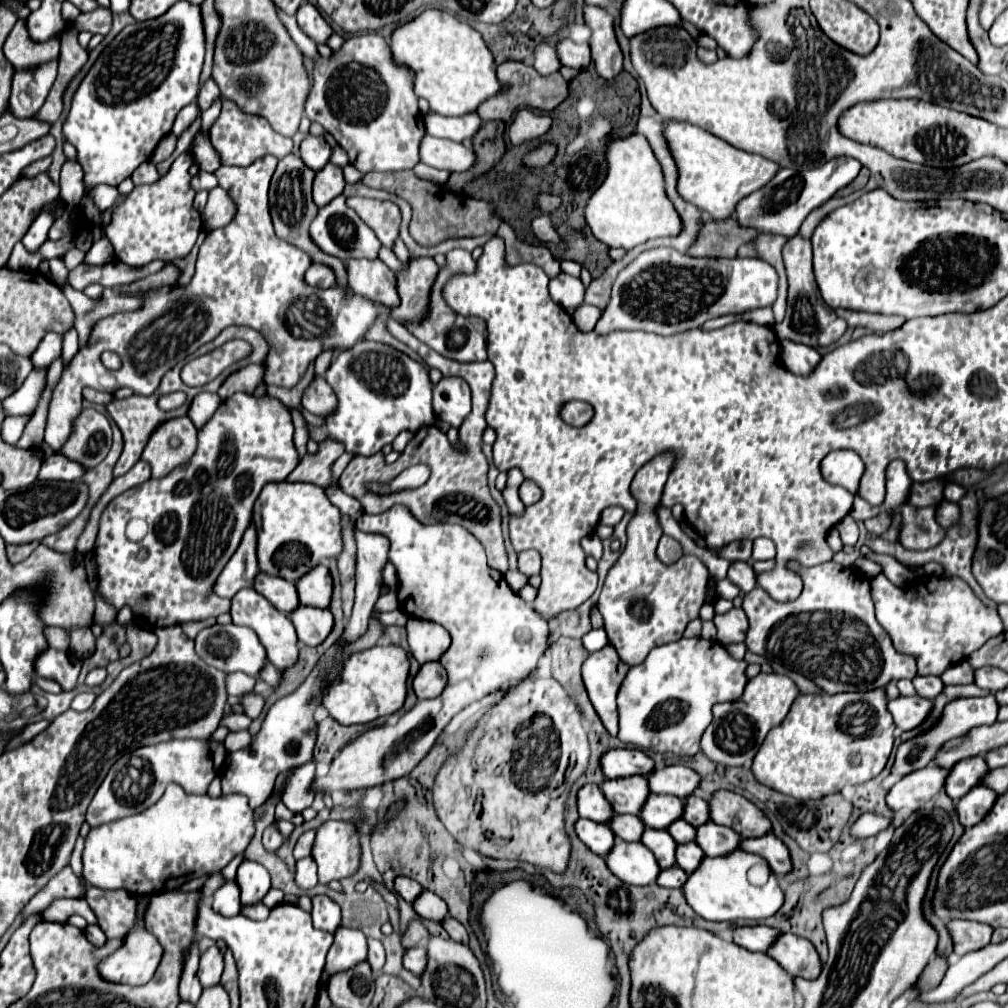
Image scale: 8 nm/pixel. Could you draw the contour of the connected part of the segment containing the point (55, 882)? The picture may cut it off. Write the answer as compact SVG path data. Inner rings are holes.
M67 865L45 887L41 887L41 891L37 891L33 895L33 899L27 903L27 907L23 909L23 913L25 913L25 917L29 917L31 913L43 913L43 909L53 899L81 898L85 895L85 891L87 891L87 887L73 873L71 865Z

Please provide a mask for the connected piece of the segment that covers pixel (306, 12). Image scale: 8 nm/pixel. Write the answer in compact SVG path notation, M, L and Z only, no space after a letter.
M303 3L299 7L299 11L297 11L297 23L299 23L301 31L305 35L309 35L315 43L325 43L325 39L329 39L329 35L333 33L333 29L321 17L317 7L313 7L309 3Z

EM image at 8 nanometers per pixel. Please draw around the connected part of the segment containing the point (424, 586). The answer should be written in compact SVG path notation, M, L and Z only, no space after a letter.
M395 505L385 513L379 515L361 515L357 519L357 529L365 533L379 533L389 539L389 561L397 569L397 595L399 595L399 609L405 611L405 601L413 601L417 605L415 617L429 619L433 623L443 625L451 635L449 649L441 655L441 665L445 667L449 679L443 693L435 699L423 699L417 701L417 705L407 711L397 725L379 725L373 729L367 729L359 737L355 737L351 743L347 743L339 753L337 759L333 759L331 769L325 777L317 777L313 787L315 791L355 791L355 789L367 789L373 785L383 785L387 781L401 779L413 771L413 767L429 753L435 739L443 731L443 727L451 721L453 715L457 715L467 705L481 701L483 697L501 691L509 681L521 681L529 677L537 669L537 661L543 657L543 653L549 647L549 623L541 615L533 611L531 605L527 605L517 593L511 591L505 577L499 571L493 571L487 565L485 549L481 543L465 531L461 525L421 525L413 515L409 515L407 507Z

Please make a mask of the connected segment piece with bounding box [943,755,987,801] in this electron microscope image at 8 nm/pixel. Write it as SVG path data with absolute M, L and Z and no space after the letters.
M977 755L973 759L969 757L963 761L957 761L949 769L943 789L953 801L961 799L961 795L965 795L965 791L969 791L969 787L975 787L981 783L981 775L985 775L985 771L987 771L983 761L985 761L983 755Z

